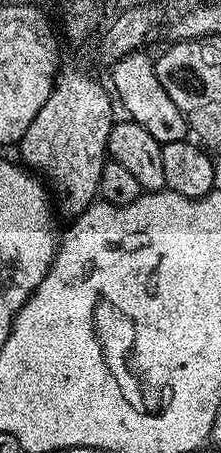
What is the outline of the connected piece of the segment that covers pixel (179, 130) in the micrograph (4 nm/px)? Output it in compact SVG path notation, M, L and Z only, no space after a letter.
M142 49L132 50L122 60L110 67L109 74L111 74L112 82L110 85L113 87L114 97L121 110L121 105L123 105L123 110L127 113L124 115L130 121L141 124L141 128L145 128L145 132L149 132L149 136L153 136L153 140L161 143L184 141L189 134L185 116L181 112L181 108L177 108L177 104L173 104L173 100L169 100L169 92L165 92L165 88L161 88L161 80L157 80L155 75L152 55L143 53Z

